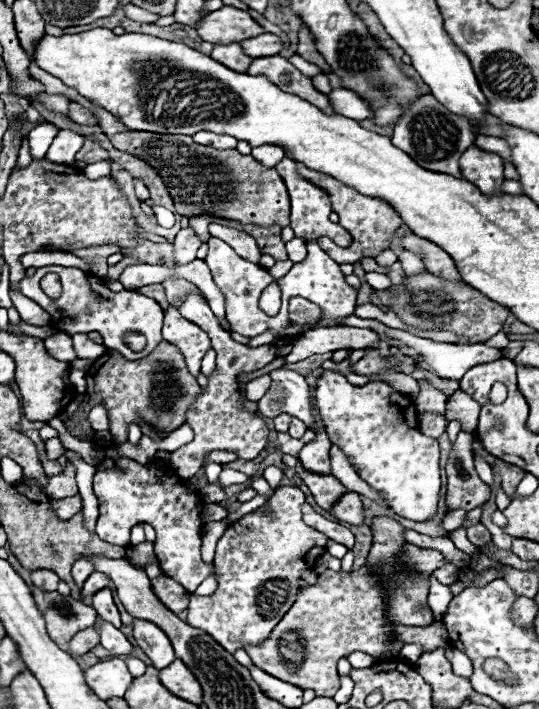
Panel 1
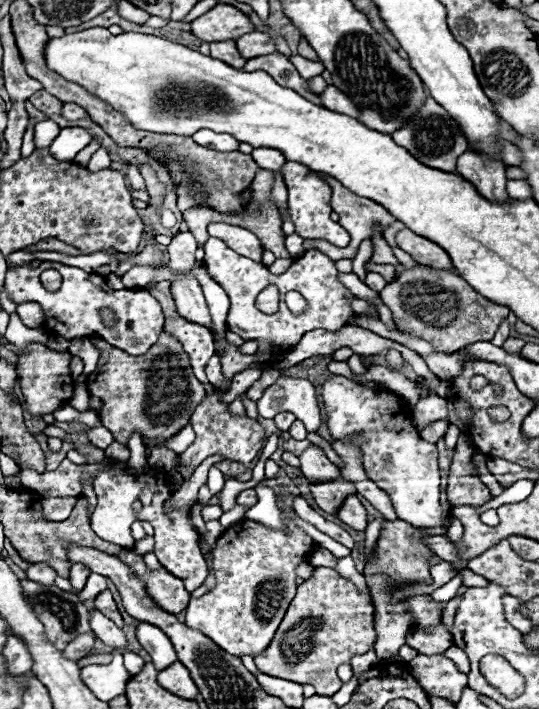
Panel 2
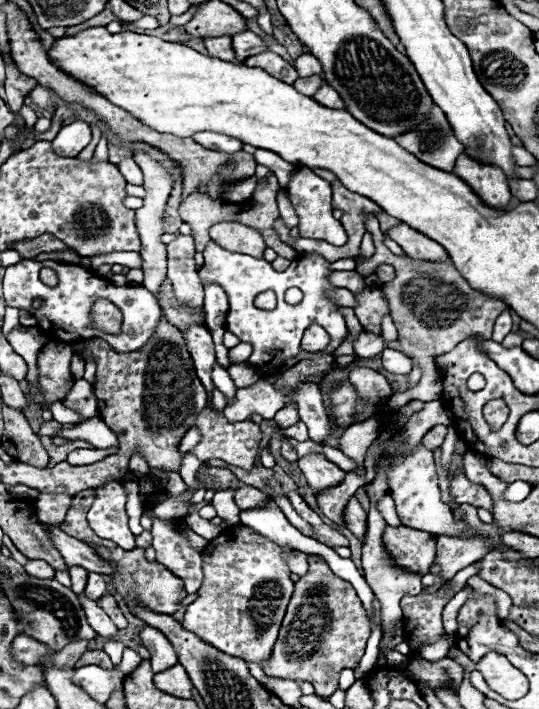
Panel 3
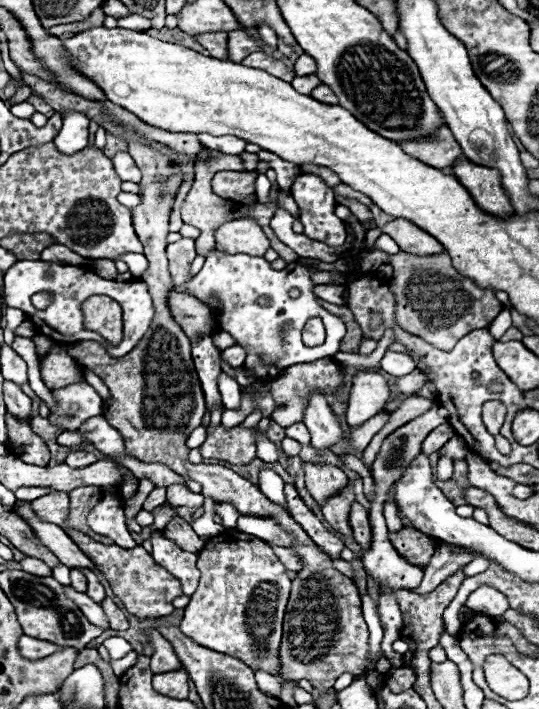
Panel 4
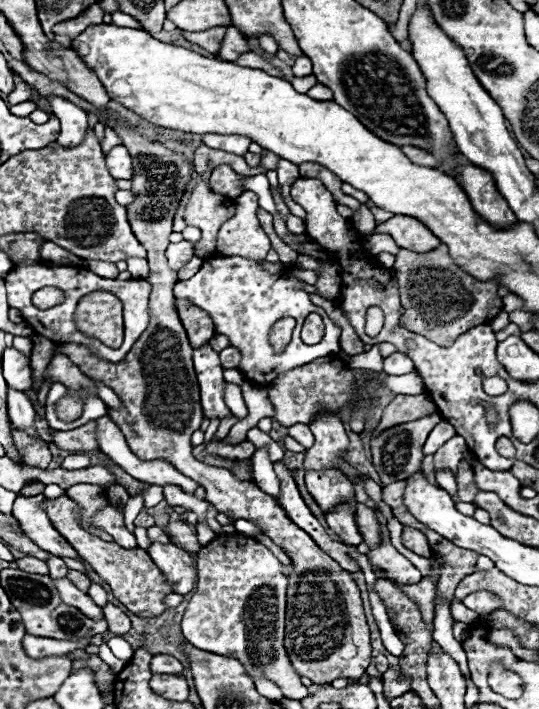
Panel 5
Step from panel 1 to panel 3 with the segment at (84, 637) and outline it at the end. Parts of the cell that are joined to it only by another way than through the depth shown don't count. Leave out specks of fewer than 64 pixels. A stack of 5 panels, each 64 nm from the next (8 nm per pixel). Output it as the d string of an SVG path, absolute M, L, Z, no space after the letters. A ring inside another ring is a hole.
M78 640L78 642L72 642L72 644L68 644L68 646L64 646L60 652L56 652L54 654L54 664L56 666L68 666L68 668L72 668L76 662L78 662L78 658L84 654L88 650L88 640Z

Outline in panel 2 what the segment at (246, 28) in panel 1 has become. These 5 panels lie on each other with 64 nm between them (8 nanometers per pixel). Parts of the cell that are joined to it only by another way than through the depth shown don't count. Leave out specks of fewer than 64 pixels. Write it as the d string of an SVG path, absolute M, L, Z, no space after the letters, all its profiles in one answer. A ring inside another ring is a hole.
M216 4L210 12L196 18L190 26L192 32L204 42L238 40L240 36L254 32L254 24L250 22L250 18L228 4Z

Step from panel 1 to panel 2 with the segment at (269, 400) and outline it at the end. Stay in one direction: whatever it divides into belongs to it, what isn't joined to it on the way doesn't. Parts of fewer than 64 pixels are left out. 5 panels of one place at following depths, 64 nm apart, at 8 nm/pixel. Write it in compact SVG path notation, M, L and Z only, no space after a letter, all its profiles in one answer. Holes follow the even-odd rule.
M280 374L280 378L264 392L256 402L262 418L274 418L278 412L292 412L304 422L308 432L316 432L320 426L320 406L316 388L306 378Z

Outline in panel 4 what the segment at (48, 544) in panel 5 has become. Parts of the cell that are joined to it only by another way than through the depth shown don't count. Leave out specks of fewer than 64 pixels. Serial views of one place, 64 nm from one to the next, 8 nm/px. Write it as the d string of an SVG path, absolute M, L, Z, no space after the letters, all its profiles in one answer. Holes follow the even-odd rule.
M16 502L14 504L16 512L34 528L36 536L40 538L40 542L44 546L48 546L62 564L66 564L68 568L88 568L88 570L96 570L94 562L78 548L78 544L56 524L48 524L48 522L42 522L34 512L32 508L28 506L28 502Z

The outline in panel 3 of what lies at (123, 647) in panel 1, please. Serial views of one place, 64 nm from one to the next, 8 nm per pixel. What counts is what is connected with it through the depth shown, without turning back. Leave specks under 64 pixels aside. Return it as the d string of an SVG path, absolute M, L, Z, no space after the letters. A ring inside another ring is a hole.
M80 596L80 604L86 612L86 618L90 622L90 626L96 630L98 636L104 636L108 640L112 640L118 634L118 628L114 626L114 622L104 614L104 610L100 610L100 606L84 596Z

